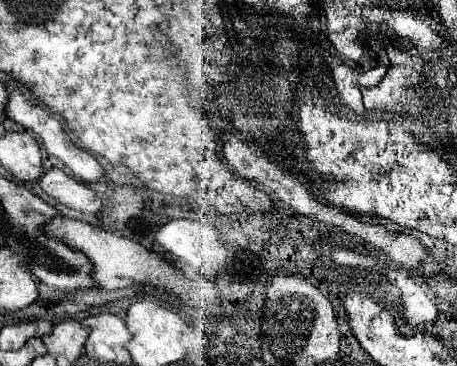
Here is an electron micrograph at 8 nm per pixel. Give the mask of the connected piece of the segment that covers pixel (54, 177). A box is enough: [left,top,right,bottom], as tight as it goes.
[39,168,101,214]

